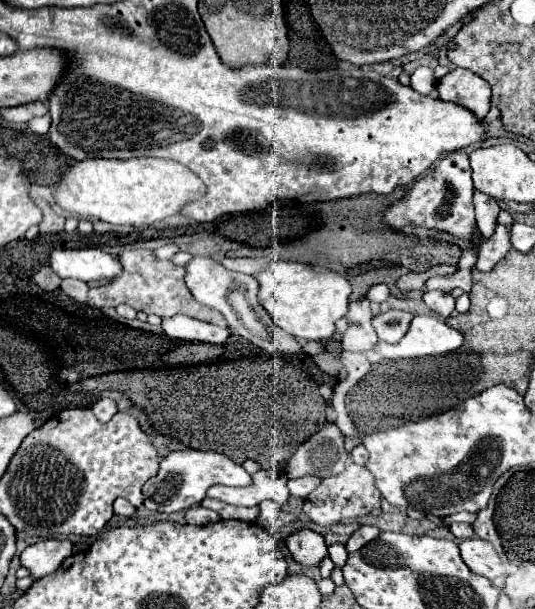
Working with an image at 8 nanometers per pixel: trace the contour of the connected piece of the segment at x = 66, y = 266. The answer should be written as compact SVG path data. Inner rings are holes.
M89 247L89 249L55 249L51 253L51 267L59 277L73 277L81 281L115 279L121 275L117 257Z

